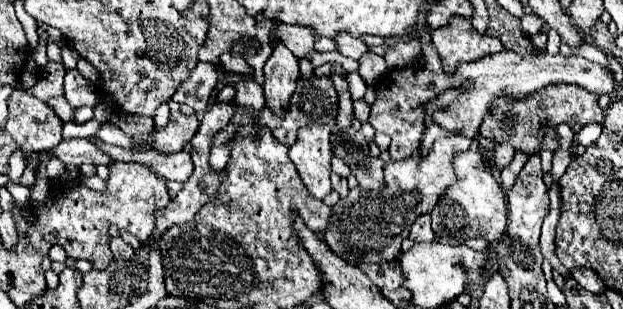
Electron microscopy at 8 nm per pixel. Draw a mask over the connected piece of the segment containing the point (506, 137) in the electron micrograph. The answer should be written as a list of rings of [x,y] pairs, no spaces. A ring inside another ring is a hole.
[[[554,84],[552,88],[542,88],[540,92],[534,92],[532,96],[528,96],[528,100],[496,100],[496,104],[488,108],[488,116],[484,116],[478,134],[482,138],[488,138],[492,144],[512,144],[516,152],[532,156],[532,152],[540,152],[542,148],[550,152],[558,150],[558,124],[568,124],[576,134],[586,124],[600,124],[602,120],[604,112],[598,106],[598,96],[592,96],[592,92],[574,84]]]

